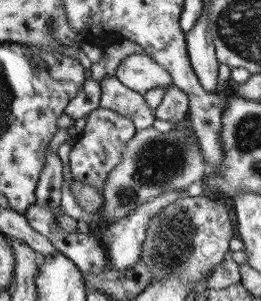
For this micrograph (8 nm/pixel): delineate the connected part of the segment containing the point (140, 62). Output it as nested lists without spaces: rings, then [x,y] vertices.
[[[142,53],[126,55],[115,68],[114,76],[126,88],[144,94],[151,88],[172,85],[171,76],[157,62]]]

